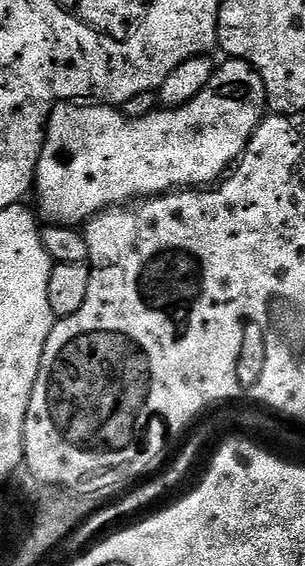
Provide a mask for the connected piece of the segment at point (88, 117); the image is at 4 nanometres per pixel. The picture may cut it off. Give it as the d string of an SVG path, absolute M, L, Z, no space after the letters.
M228 59L217 66L206 89L202 89L198 97L181 107L159 110L127 119L120 112L123 110L96 101L87 105L80 101L57 103L48 118L48 133L42 157L36 166L34 196L40 202L39 214L43 218L45 215L49 224L76 227L113 207L181 189L204 189L223 180L233 164L248 150L248 142L266 114L262 77L250 64L240 59Z

